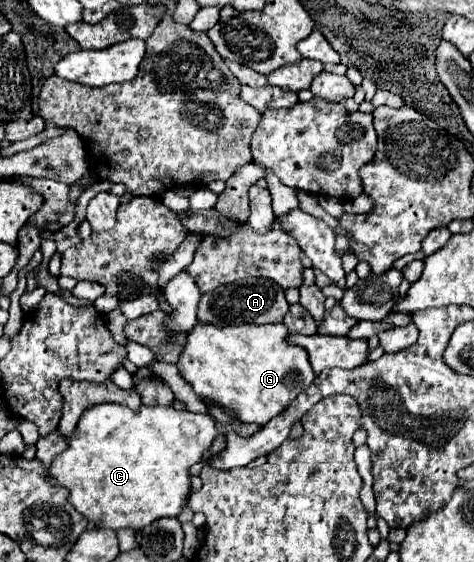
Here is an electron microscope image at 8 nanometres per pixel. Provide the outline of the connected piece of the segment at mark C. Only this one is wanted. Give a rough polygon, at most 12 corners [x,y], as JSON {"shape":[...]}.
{"shape":[[87,407],[47,479],[97,527],[177,517],[211,415]]}

